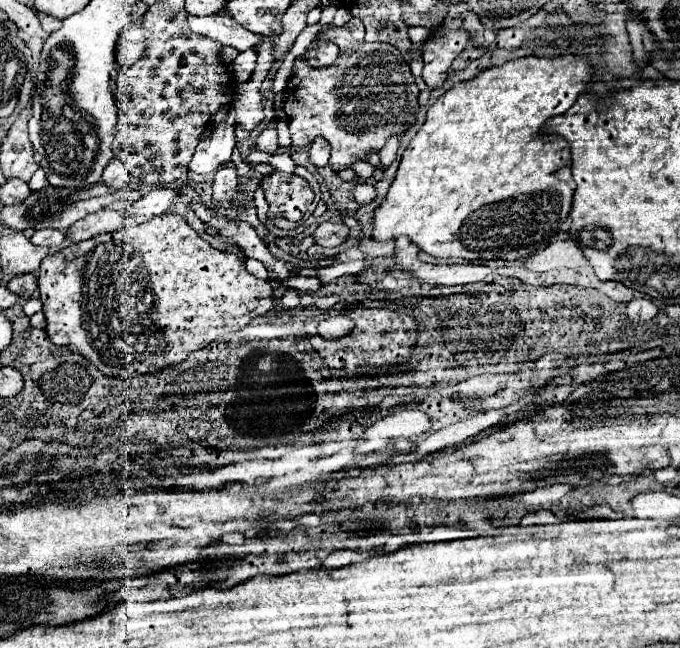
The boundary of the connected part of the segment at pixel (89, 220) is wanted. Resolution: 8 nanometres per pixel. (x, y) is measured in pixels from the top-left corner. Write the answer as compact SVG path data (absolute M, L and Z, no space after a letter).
M99 210L95 214L89 214L87 218L81 218L67 230L67 238L73 242L87 240L91 236L99 236L103 232L115 232L119 228L125 228L127 216L123 210Z

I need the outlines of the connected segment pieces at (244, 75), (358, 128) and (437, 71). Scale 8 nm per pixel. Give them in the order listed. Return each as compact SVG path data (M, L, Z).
M247 50L247 52L241 52L231 64L229 64L229 70L233 72L233 78L235 82L243 84L249 80L251 72L255 70L255 60L257 60L257 54L253 50Z
M355 16L345 26L325 24L317 34L317 40L335 42L339 47L339 57L331 66L311 68L309 62L303 56L299 56L293 64L291 78L283 90L283 102L285 102L283 110L289 120L293 146L303 148L311 144L313 138L323 136L331 144L331 168L333 172L339 172L341 168L351 166L357 158L367 160L369 150L381 150L391 134L399 134L409 124L415 122L413 114L419 110L417 104L419 90L415 86L409 64L401 56L401 52L387 42L365 42L363 22Z
M453 30L451 34L443 34L443 38L427 38L423 42L423 74L421 78L429 88L439 88L447 78L451 62L461 54L467 46L469 38L465 30Z

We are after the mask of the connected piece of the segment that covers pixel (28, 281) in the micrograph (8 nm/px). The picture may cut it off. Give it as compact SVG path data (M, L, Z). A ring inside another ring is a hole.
M19 274L19 278L13 278L7 286L11 292L19 294L21 298L29 298L31 292L37 288L37 278L35 274Z

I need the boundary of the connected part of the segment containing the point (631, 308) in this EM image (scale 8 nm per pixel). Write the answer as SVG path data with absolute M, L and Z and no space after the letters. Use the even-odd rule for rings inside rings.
M633 298L627 302L627 316L633 322L647 322L659 312L659 306L647 298Z

